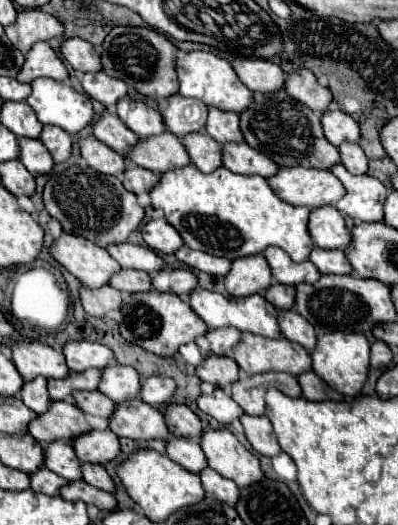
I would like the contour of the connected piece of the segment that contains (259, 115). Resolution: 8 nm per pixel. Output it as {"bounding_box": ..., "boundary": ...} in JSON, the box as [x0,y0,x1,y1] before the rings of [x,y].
{"bounding_box":[240,90,340,170],"boundary":[[[280,90],[276,94],[256,92],[254,104],[240,114],[240,124],[246,144],[274,160],[278,166],[330,170],[332,166],[340,164],[340,152],[326,140],[320,124],[320,114],[294,100],[286,90]]]}

